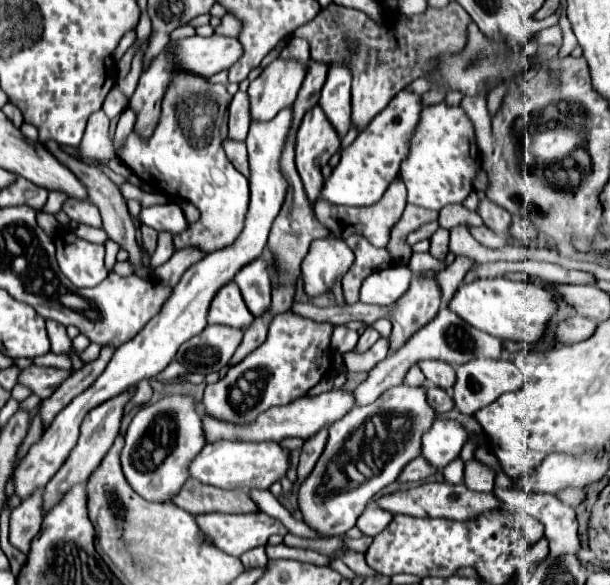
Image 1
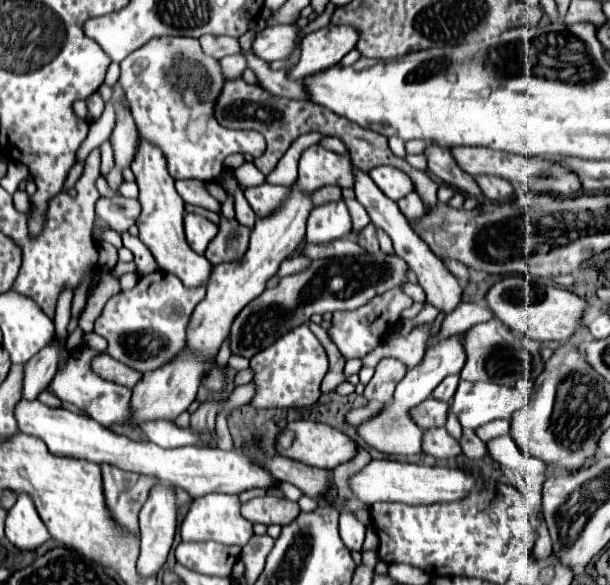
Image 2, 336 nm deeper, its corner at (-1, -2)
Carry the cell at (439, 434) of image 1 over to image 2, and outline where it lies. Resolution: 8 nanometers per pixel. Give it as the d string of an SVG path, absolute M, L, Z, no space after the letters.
M461 381L453 397L451 411L459 417L463 427L477 429L483 423L495 419L509 419L517 409L527 405L527 397L515 387L495 385L495 383L469 383Z

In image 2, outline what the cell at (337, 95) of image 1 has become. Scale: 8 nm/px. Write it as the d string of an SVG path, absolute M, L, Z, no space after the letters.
M355 169L355 195L357 195L357 201L367 209L371 223L375 223L377 227L381 227L391 237L395 253L409 263L409 269L417 275L419 285L427 293L427 301L433 307L437 307L439 313L443 313L443 315L453 313L455 307L461 303L461 297L463 297L463 289L461 289L459 281L449 273L449 269L443 265L443 261L439 257L435 257L435 253L431 253L431 249L427 245L423 245L421 237L409 227L409 223L403 217L403 213L399 211L397 203L391 201L391 199L387 199L381 193L381 189L373 183L373 179L367 173L359 171L359 169Z

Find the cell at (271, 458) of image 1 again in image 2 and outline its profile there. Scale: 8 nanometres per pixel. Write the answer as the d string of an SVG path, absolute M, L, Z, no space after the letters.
M299 419L299 421L293 421L285 427L285 431L279 435L277 439L277 451L285 457L291 457L291 459L297 459L301 463L307 463L311 467L319 467L319 469L335 469L337 465L341 463L347 463L351 461L355 455L357 455L357 441L351 439L349 435L345 435L343 431L327 425L327 423L319 423L319 421L305 421L305 419Z

